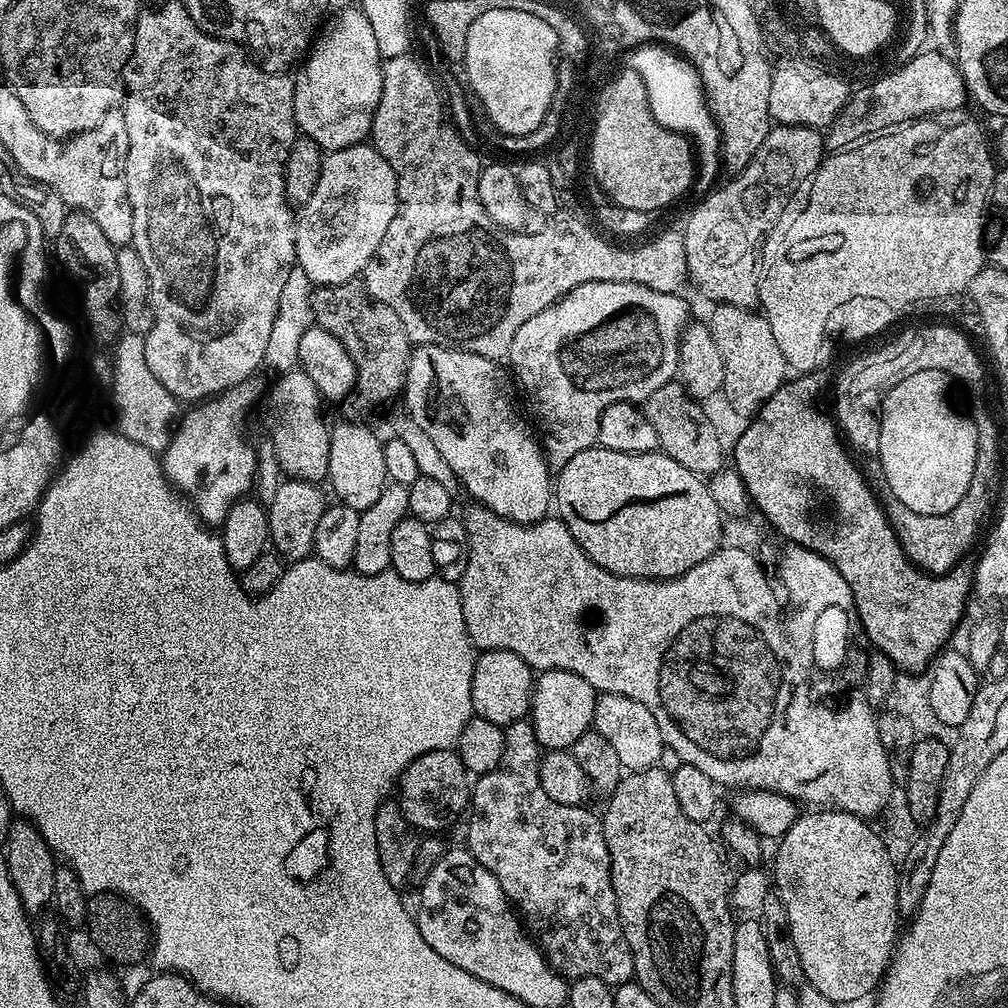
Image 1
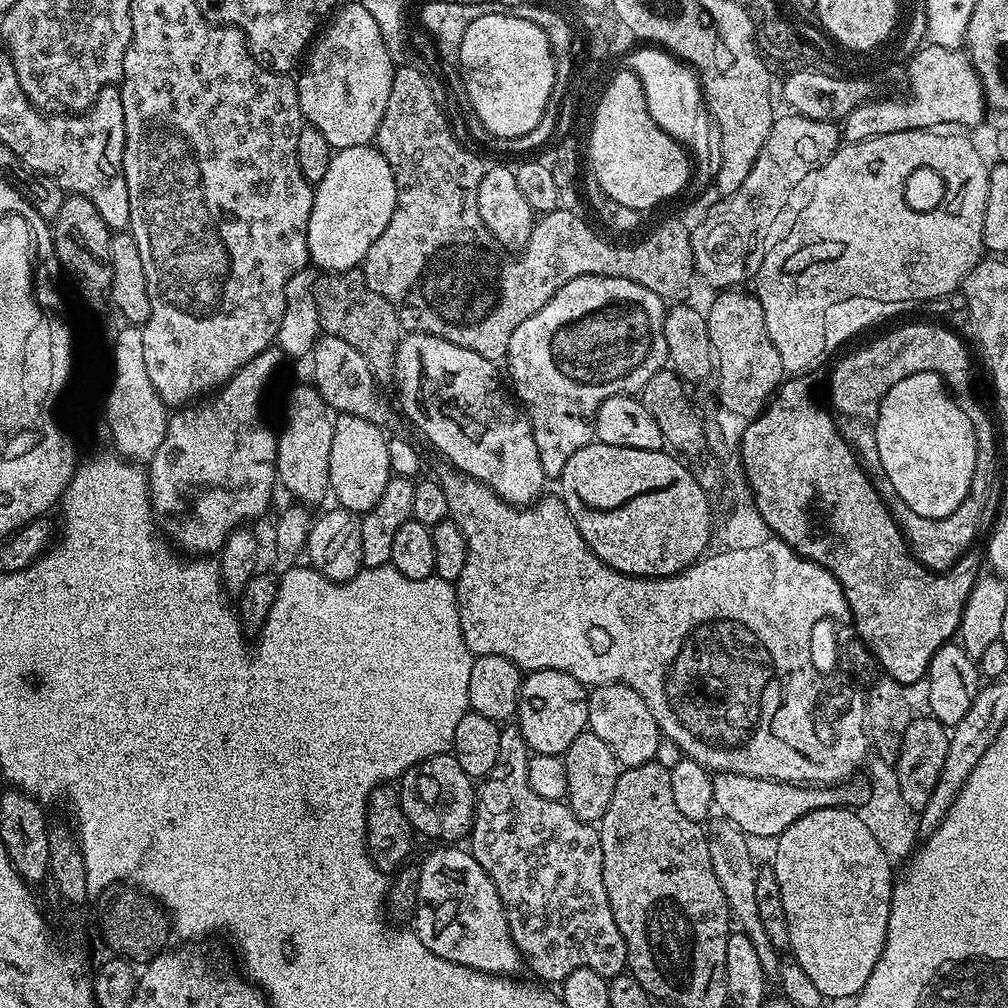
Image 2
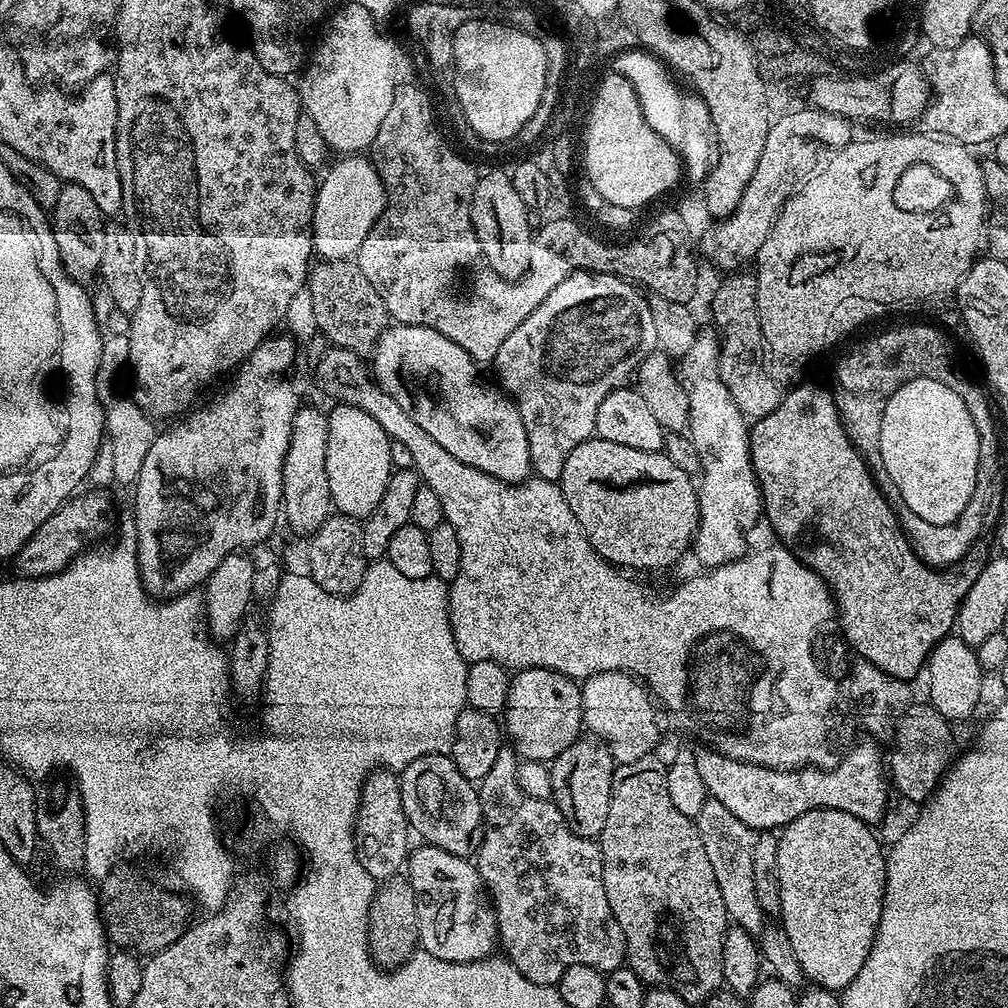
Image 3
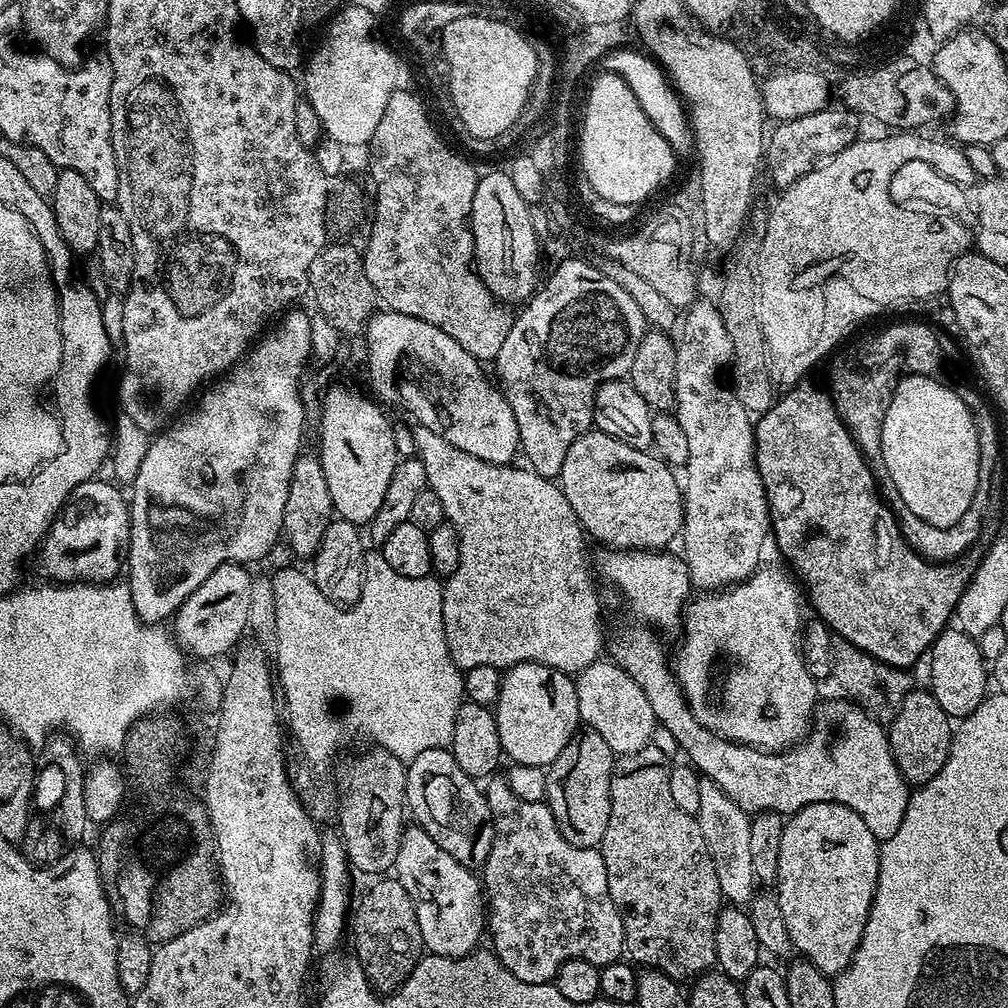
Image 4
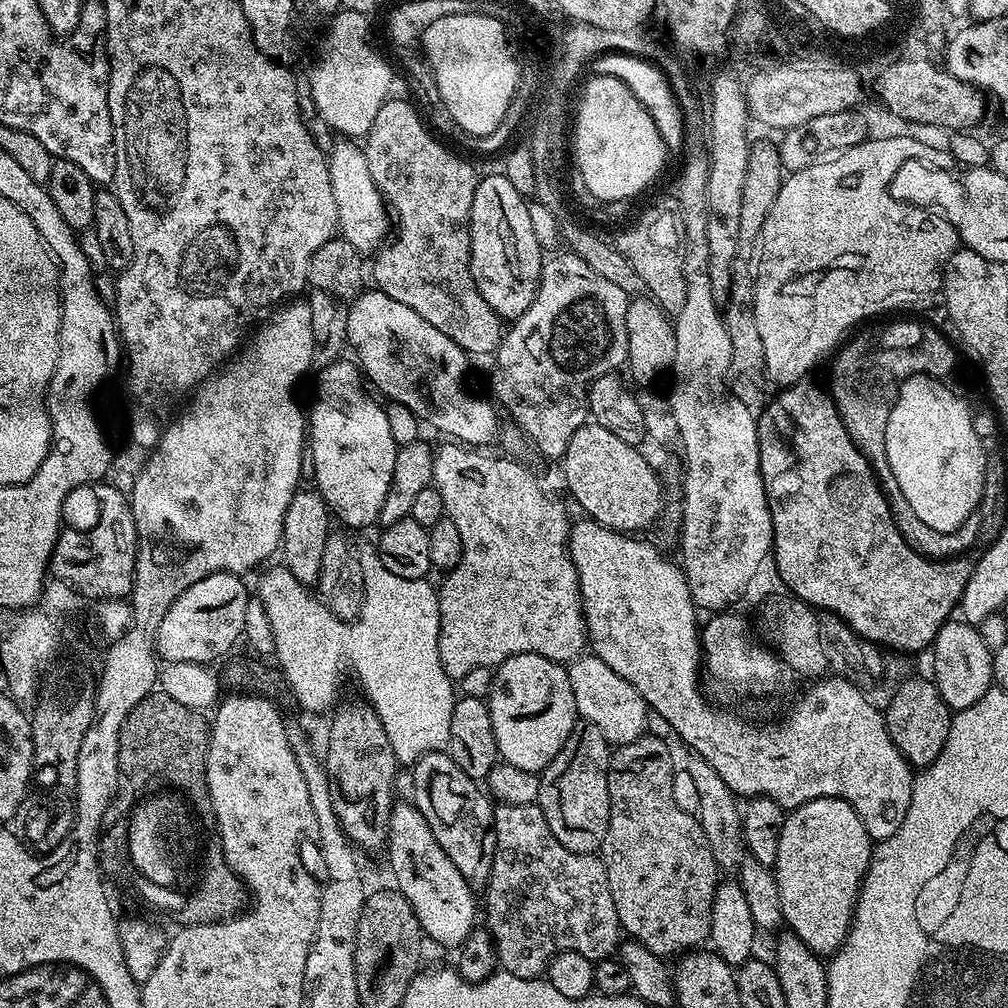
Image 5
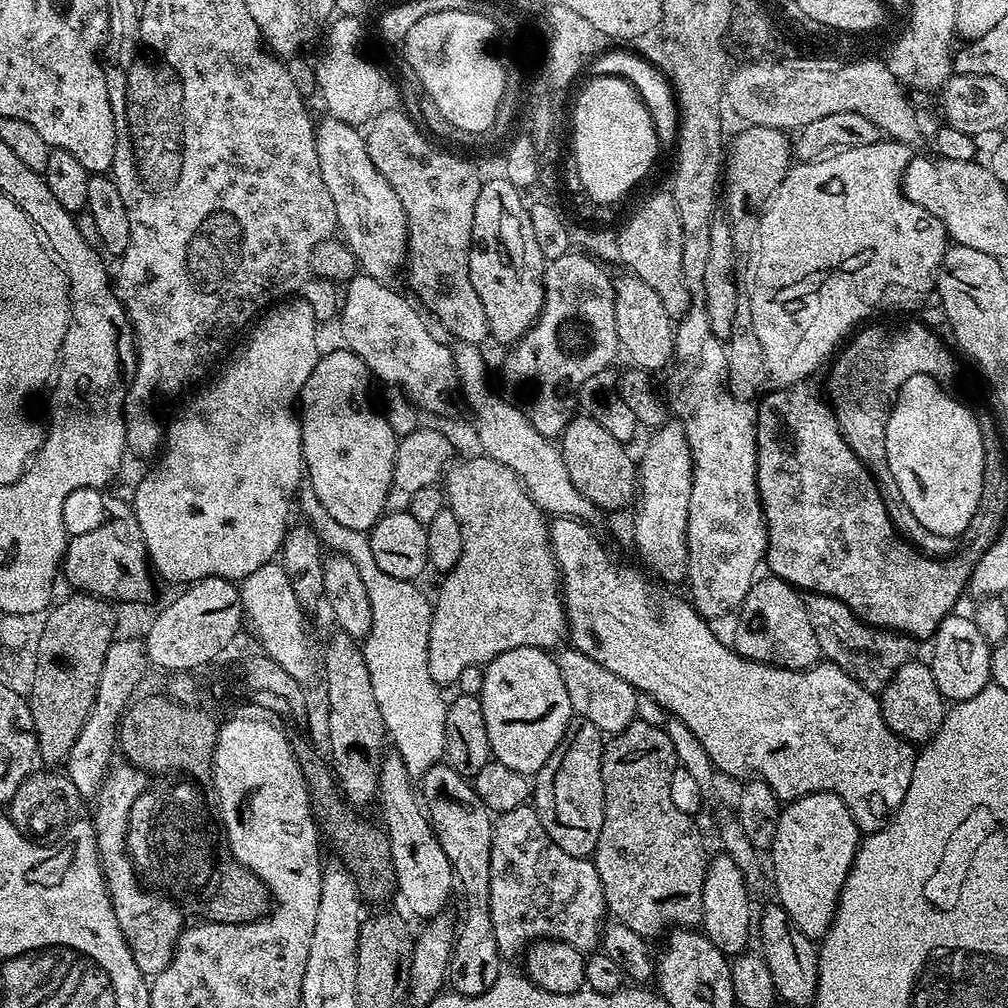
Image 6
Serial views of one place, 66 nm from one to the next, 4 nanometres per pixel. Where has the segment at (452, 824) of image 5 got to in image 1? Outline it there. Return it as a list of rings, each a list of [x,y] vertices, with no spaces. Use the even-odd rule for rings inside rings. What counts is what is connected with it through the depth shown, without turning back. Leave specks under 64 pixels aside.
[[[434,750],[410,762],[398,781],[398,803],[412,827],[424,834],[443,833],[443,828],[463,817],[470,804],[470,773],[460,761],[459,752]]]

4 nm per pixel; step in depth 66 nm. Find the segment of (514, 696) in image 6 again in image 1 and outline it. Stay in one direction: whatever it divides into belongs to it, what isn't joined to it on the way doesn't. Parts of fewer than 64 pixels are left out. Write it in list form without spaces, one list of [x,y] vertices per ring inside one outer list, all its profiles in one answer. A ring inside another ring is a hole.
[[[566,670],[540,672],[532,686],[530,723],[536,731],[541,749],[571,749],[572,744],[582,738],[582,734],[590,731],[597,695],[590,682],[586,682],[586,678],[578,678],[578,674]]]

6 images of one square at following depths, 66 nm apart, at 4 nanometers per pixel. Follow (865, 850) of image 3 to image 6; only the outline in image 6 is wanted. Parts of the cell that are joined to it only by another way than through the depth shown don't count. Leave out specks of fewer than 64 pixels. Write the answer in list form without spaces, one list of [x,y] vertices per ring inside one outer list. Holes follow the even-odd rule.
[[[815,792],[806,794],[797,800],[789,800],[781,807],[778,818],[778,834],[774,834],[774,842],[770,849],[772,855],[772,876],[776,879],[775,899],[790,914],[794,926],[802,930],[814,942],[823,940],[838,906],[838,898],[842,886],[852,869],[856,857],[856,849],[860,847],[862,833],[850,814],[846,802],[838,798],[838,794]]]

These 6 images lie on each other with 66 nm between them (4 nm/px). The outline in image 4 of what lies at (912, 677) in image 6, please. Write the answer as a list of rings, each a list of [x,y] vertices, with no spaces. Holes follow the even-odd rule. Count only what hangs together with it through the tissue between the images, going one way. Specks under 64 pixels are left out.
[[[914,690],[906,694],[898,714],[887,725],[886,731],[888,745],[894,754],[894,762],[898,770],[904,775],[909,785],[919,786],[930,782],[930,778],[934,778],[934,774],[942,770],[950,754],[954,724],[946,714],[946,710],[938,706],[938,698],[934,698],[931,691]]]

